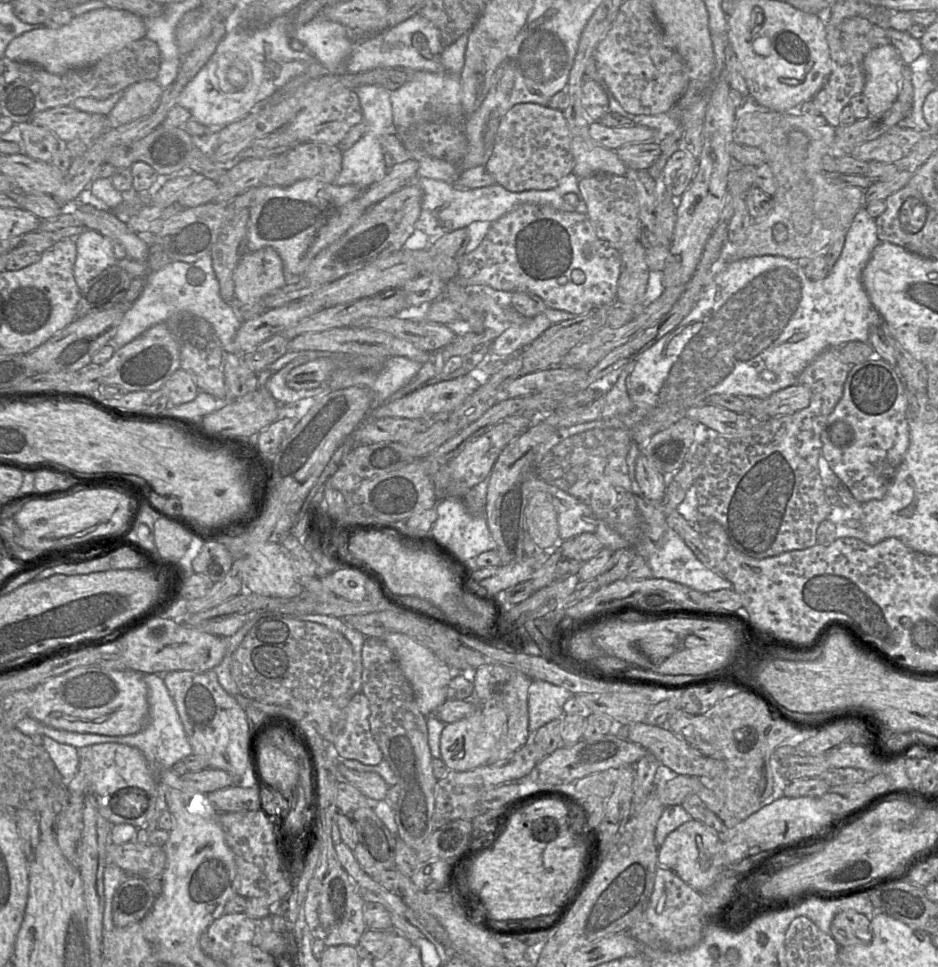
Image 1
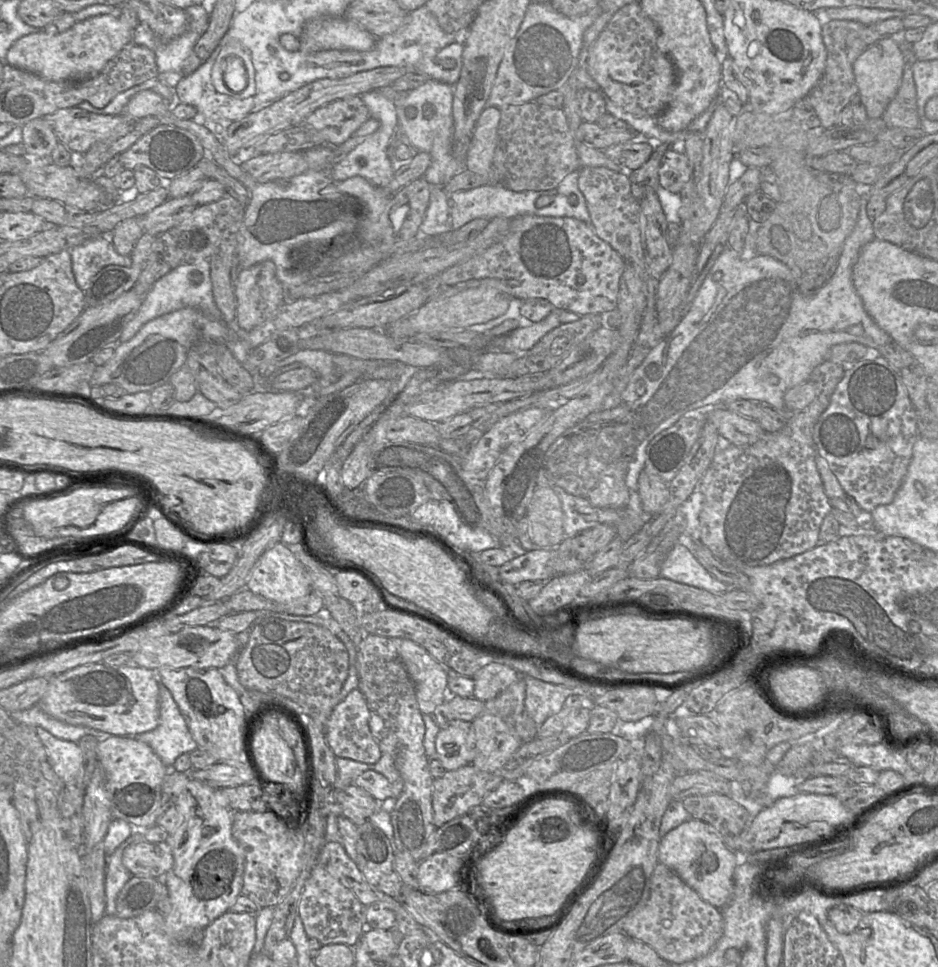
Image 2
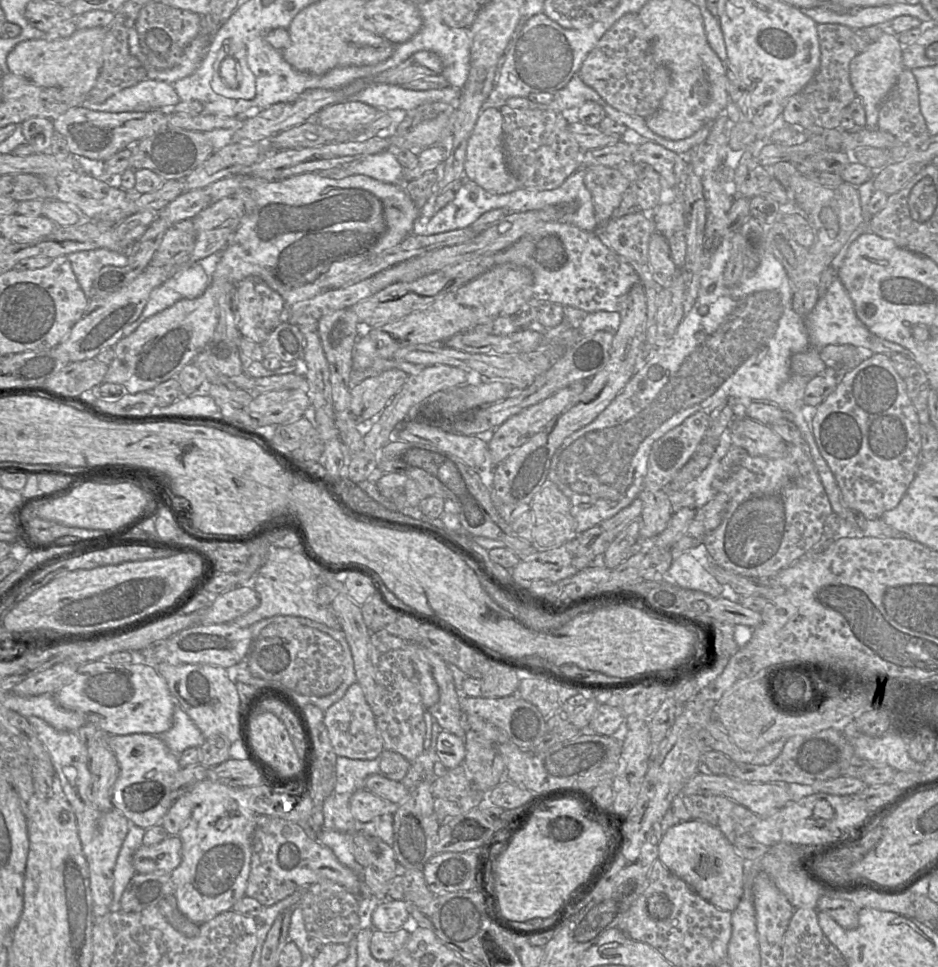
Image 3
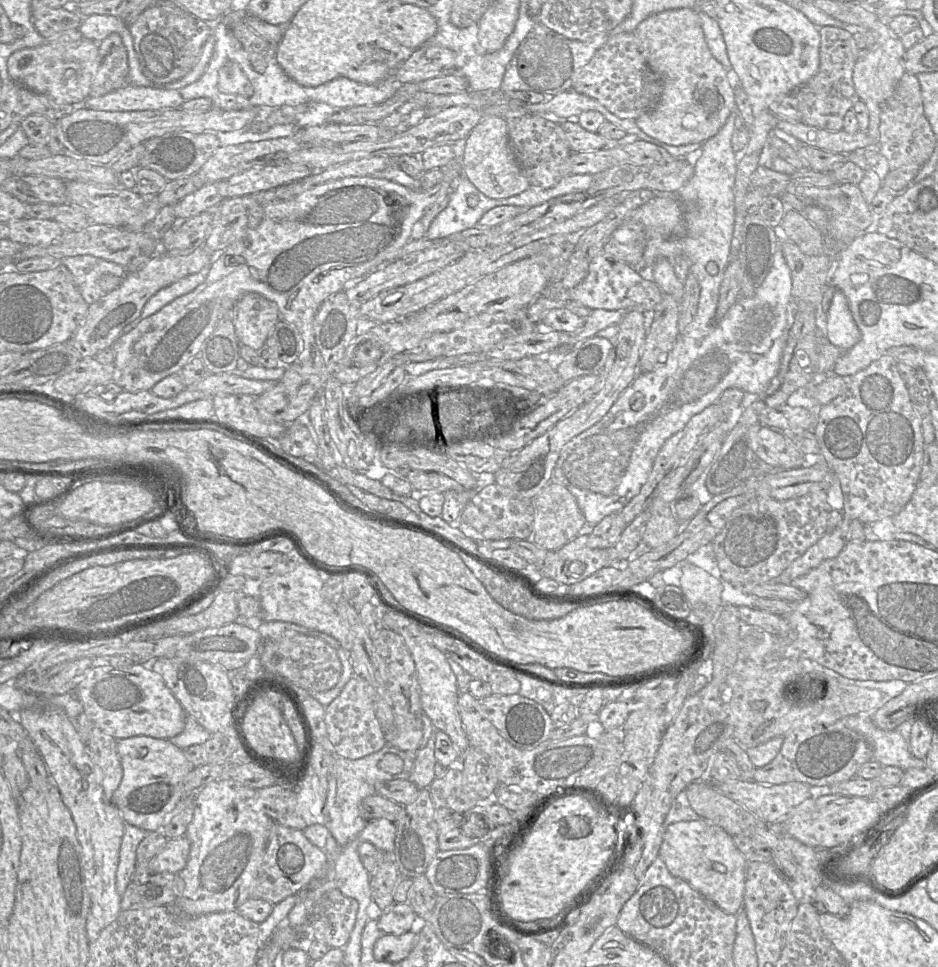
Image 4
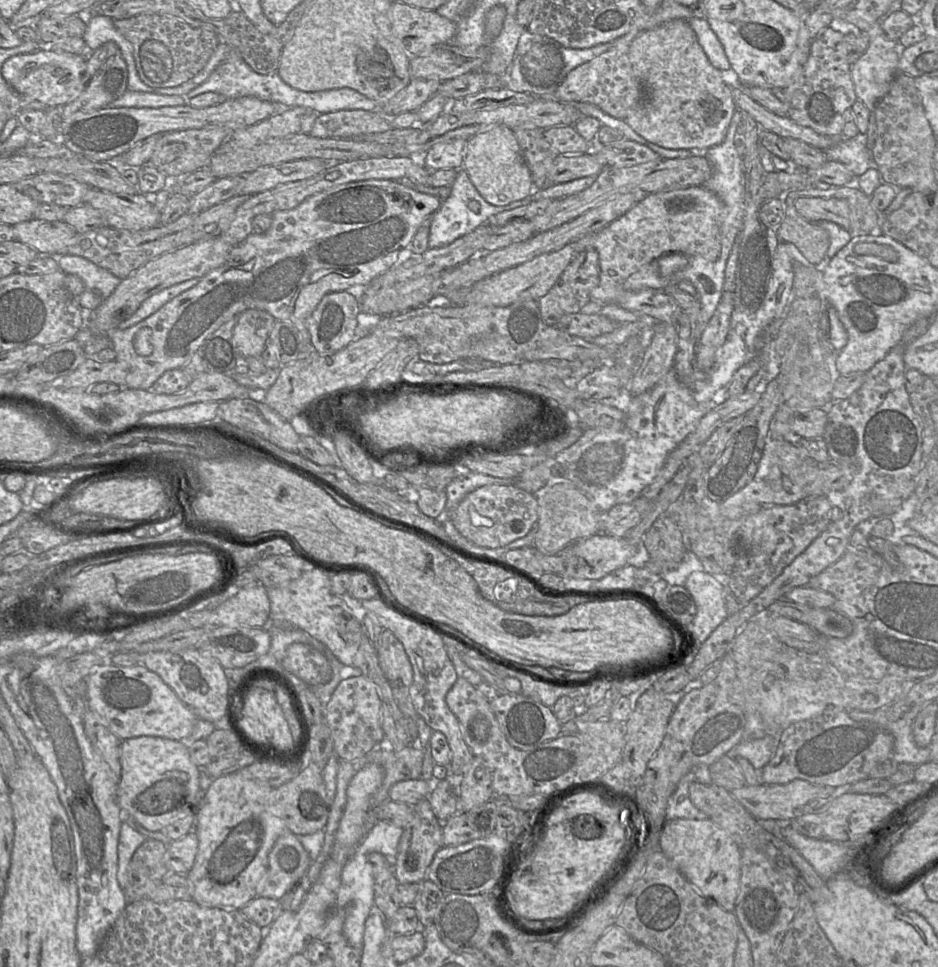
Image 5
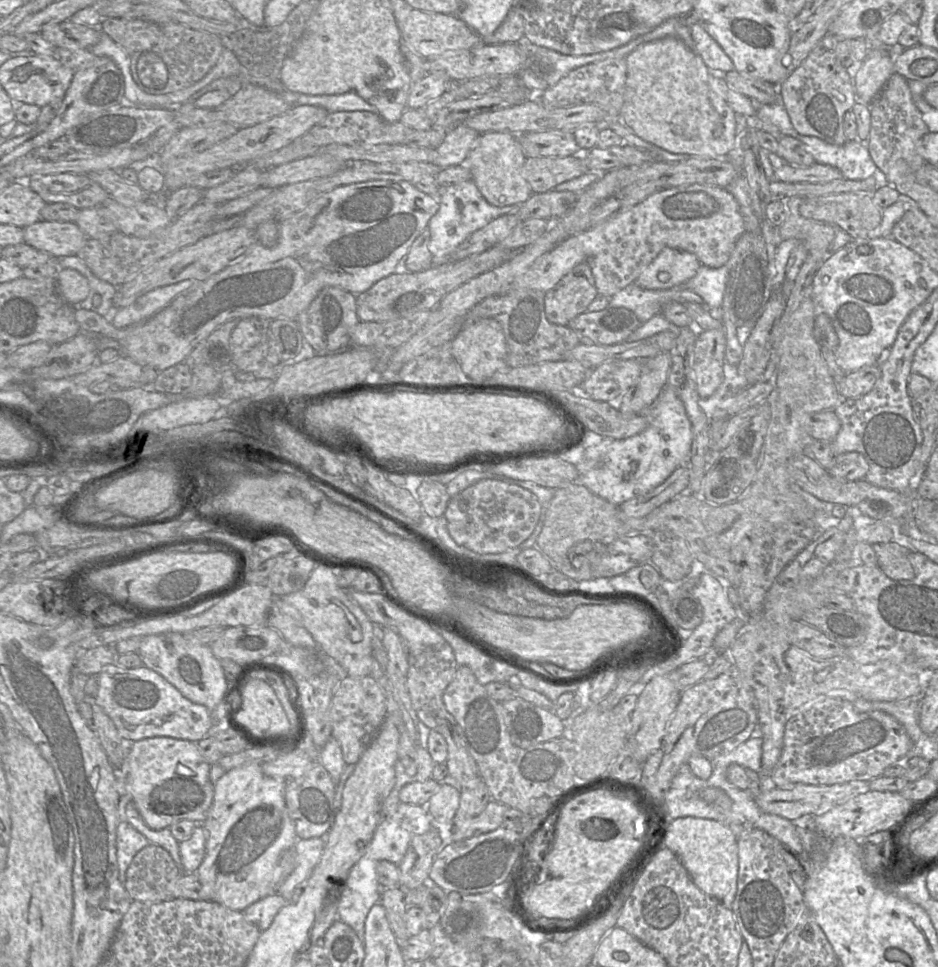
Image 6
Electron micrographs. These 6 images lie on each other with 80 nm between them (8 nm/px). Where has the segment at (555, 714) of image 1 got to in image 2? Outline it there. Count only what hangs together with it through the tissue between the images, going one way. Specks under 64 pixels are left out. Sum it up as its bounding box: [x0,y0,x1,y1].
[520,676,580,725]

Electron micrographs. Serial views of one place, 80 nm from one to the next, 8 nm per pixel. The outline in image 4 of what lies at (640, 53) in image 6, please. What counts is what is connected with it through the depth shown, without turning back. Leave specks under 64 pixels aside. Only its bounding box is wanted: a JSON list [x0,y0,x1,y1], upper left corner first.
[634,8,736,145]

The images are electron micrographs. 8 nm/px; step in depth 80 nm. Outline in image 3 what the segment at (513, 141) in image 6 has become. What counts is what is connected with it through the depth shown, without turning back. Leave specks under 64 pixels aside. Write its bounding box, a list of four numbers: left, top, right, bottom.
[463,108,521,194]

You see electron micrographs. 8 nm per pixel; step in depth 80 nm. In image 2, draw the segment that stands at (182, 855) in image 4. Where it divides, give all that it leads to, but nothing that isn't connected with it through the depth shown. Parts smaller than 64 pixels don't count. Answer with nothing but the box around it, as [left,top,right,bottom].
[122,841,174,878]

